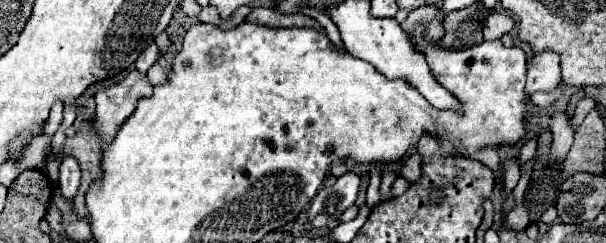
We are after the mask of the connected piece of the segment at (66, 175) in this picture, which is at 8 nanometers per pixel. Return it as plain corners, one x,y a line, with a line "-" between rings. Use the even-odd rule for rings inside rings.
67,156
61,166
59,166
59,188
63,192
63,196
67,200
73,200
77,188
79,188
79,180
81,180
81,170
79,170
79,162
75,162
75,158

